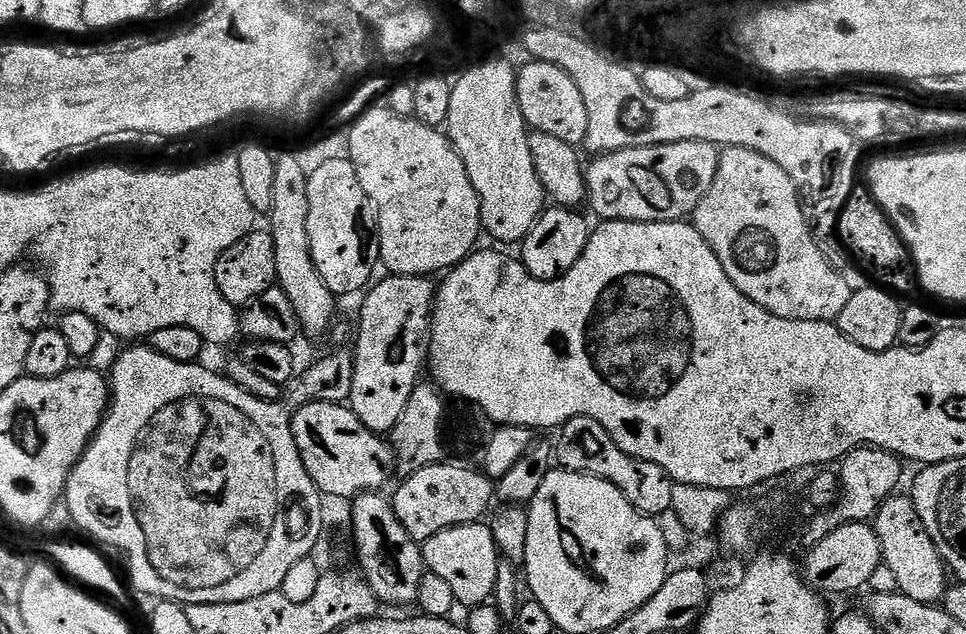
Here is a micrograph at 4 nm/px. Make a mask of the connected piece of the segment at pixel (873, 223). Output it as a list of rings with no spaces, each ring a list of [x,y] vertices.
[[[853,187],[851,194],[840,205],[840,211],[834,220],[834,231],[869,281],[875,282],[881,288],[887,288],[900,298],[910,295],[912,287],[915,289],[919,285],[920,276],[916,273],[912,254],[900,237],[898,229],[893,226],[892,219],[874,198],[871,188]]]

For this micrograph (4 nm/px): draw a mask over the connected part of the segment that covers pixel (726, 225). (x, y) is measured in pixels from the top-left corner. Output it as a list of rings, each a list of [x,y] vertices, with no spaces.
[[[724,148],[718,174],[694,213],[694,226],[718,254],[730,282],[778,318],[835,322],[852,291],[822,254],[802,214],[800,195],[779,162],[754,150]]]

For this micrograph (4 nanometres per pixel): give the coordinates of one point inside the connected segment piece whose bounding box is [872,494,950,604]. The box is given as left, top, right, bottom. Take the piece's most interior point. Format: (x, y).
(907, 548)

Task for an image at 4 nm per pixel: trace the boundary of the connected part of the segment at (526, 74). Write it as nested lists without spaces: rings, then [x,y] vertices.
[[[529,61],[517,73],[516,93],[525,123],[531,129],[553,134],[577,146],[585,143],[588,134],[586,105],[576,82],[562,68],[552,63]]]

